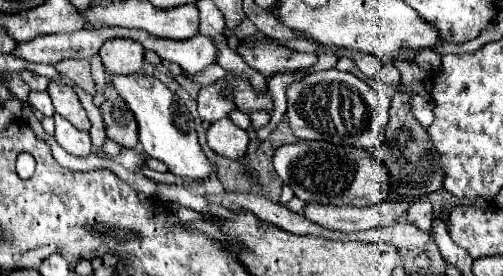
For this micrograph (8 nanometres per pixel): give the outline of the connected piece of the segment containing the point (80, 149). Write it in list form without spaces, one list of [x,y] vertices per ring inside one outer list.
[[[55,114],[55,140],[57,144],[73,154],[73,156],[89,156],[91,154],[91,138],[89,132],[77,130],[69,120]]]

